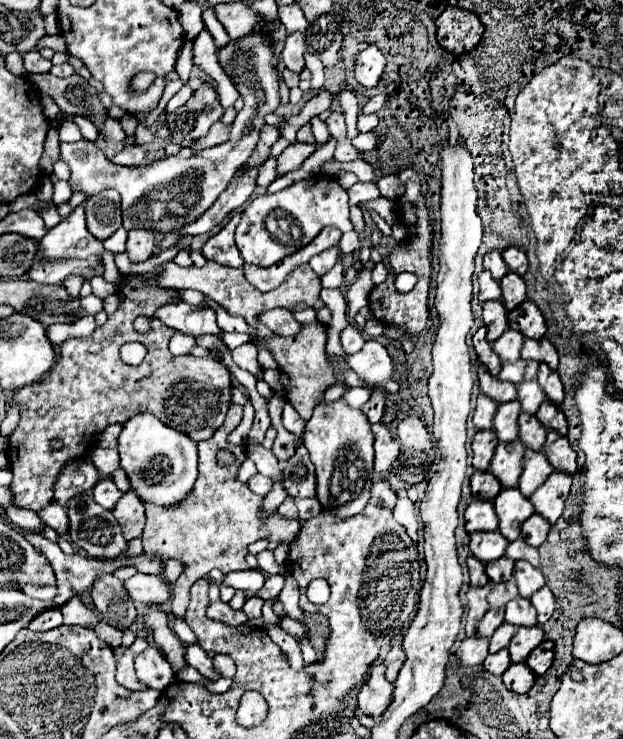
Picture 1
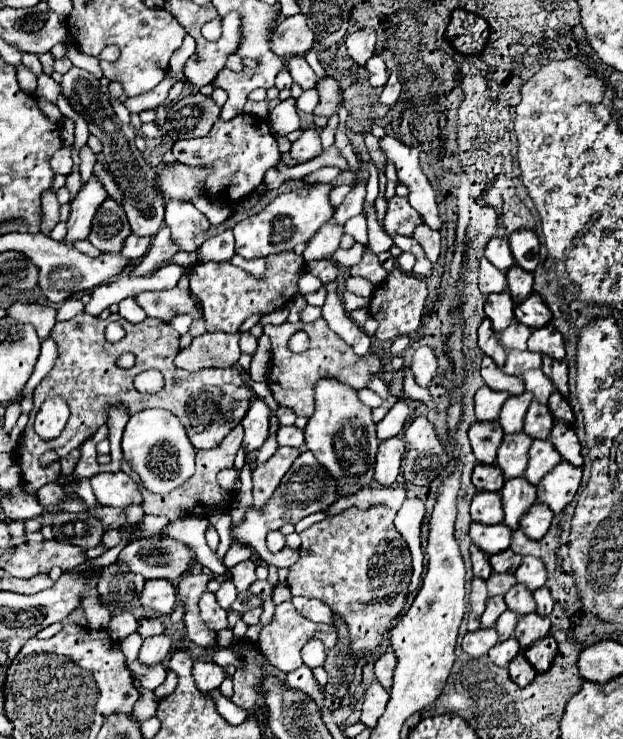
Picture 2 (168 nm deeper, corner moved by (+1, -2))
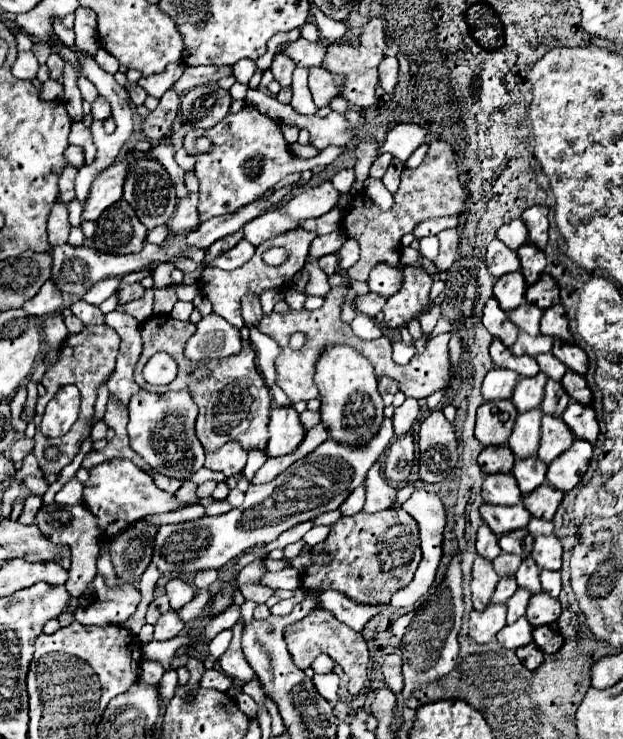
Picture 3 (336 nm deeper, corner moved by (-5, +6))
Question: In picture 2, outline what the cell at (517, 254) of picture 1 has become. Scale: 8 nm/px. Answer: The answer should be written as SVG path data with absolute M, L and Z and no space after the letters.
M522 229L510 235L510 249L516 259L516 265L520 265L524 271L534 271L538 265L538 251L540 243L534 231Z

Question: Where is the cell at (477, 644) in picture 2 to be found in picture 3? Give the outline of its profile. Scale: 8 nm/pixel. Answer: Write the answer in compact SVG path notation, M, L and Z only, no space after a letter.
M490 603L484 611L470 613L470 637L476 643L488 643L506 625L506 605Z

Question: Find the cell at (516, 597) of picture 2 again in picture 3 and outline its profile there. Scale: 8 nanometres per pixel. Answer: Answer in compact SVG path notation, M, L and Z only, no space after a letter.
M532 557L522 559L522 565L516 571L516 581L518 581L520 587L524 587L524 589L528 589L532 593L542 591L542 587L540 587L540 569L536 567Z

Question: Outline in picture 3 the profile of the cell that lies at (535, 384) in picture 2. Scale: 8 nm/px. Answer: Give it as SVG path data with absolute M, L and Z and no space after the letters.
M552 353L536 355L536 361L540 365L540 371L544 371L554 381L560 381L564 377L564 373L568 371L568 367L564 367L564 363L560 363Z

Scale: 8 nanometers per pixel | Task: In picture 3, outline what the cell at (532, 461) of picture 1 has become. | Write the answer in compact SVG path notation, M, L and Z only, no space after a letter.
M544 415L542 417L542 439L540 439L540 449L538 457L546 463L554 461L560 453L564 453L574 441L572 431L568 431L566 423L562 417L554 415Z

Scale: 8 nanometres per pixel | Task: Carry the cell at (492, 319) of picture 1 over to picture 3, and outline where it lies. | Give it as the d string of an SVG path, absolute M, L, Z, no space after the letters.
M520 271L502 275L494 285L494 297L500 301L500 307L504 311L518 307L520 301L524 299L524 291L526 291L526 283L524 283L524 275L520 275Z

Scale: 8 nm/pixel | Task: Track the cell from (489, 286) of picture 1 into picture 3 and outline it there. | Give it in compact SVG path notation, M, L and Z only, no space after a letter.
M494 239L486 251L486 267L494 277L500 277L504 273L518 271L520 259L516 259L516 251L504 247L504 243Z

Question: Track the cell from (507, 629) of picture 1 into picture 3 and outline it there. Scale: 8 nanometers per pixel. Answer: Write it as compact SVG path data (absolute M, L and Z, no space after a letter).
M522 587L508 599L508 623L514 623L518 621L524 613L526 613L526 607L528 607L528 601L530 601L530 591L524 591Z

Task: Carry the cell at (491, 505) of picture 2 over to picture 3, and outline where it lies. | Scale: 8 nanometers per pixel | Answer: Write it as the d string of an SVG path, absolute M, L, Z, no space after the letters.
M494 473L484 479L482 499L492 505L518 505L522 501L520 489L512 473Z

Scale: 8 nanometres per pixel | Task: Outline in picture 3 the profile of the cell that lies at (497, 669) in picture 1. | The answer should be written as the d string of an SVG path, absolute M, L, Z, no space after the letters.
M520 617L516 623L500 629L496 639L498 639L500 645L504 645L508 649L518 649L518 647L524 647L532 641L532 629L534 627L528 623L528 619Z

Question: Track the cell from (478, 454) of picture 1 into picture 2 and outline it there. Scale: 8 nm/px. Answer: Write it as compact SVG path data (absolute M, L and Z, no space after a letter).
M498 421L490 423L474 423L468 431L468 439L472 443L472 451L478 459L478 463L490 465L496 461L496 451L502 443L504 431L498 425Z

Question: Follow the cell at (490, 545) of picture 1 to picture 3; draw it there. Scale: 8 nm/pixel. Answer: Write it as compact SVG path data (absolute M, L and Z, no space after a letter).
M484 503L480 507L480 515L482 515L484 523L498 537L508 531L514 531L514 529L524 529L532 517L530 511L522 507L522 503L518 503L516 507L496 507L496 505Z

